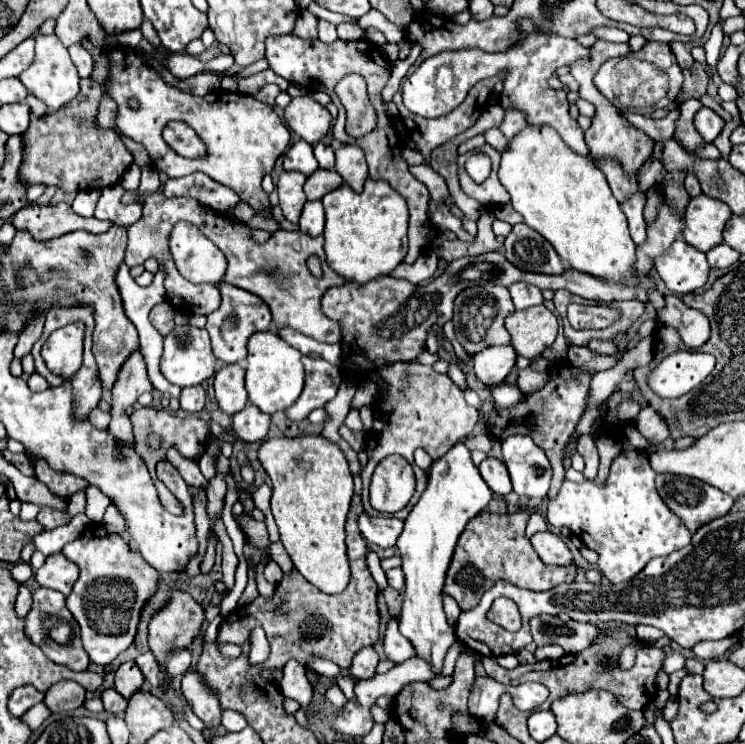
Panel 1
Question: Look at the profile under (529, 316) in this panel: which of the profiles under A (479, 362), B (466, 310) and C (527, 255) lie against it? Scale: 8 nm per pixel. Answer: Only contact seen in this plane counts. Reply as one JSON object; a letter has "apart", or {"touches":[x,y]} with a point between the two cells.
{"A":{"touches":[513,348]},"B":{"touches":[505,327]},"C":"apart"}

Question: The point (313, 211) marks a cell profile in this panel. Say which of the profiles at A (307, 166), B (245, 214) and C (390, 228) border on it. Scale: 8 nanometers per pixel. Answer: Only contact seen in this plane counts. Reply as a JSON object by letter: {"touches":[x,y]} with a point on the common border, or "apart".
{"A":"apart","B":"apart","C":{"touches":[324,215]}}

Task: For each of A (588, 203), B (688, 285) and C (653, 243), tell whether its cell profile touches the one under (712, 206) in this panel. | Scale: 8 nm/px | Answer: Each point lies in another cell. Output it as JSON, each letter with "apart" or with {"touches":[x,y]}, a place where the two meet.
{"A":"apart","B":{"touches":[692,245]},"C":{"touches":[683,226]}}

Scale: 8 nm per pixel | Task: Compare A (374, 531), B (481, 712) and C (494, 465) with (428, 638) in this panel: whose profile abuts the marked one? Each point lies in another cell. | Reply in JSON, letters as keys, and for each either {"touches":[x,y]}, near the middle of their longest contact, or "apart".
{"A":{"touches":[400,533]},"B":"apart","C":{"touches":[486,482]}}

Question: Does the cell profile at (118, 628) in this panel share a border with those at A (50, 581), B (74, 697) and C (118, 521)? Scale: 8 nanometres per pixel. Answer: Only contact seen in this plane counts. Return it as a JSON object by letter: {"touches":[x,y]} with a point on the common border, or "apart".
{"A":{"touches":[76,565]},"B":"apart","C":{"touches":[111,533]}}

